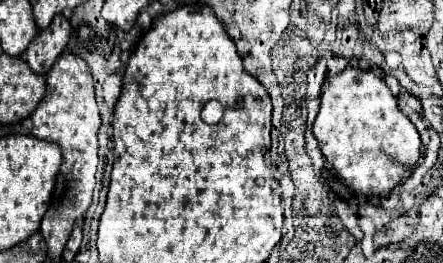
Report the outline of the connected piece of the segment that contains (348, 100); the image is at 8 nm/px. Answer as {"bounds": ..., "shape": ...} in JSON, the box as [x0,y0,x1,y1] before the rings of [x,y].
{"bounds":[312,67,420,197],"shape":[[[346,67],[342,73],[330,77],[324,85],[320,97],[320,111],[312,125],[314,137],[318,139],[320,151],[324,159],[332,165],[332,171],[352,187],[356,193],[366,197],[380,197],[390,193],[396,185],[404,183],[414,165],[420,159],[420,135],[412,121],[400,111],[396,97],[388,89],[382,77],[374,75],[372,71],[362,71],[356,67]]]}

